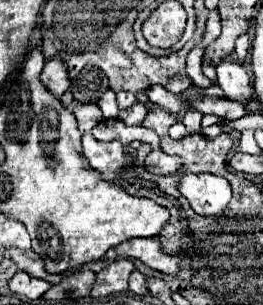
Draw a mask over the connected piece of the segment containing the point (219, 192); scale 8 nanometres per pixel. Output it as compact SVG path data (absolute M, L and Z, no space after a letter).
M212 173L184 175L178 189L198 215L222 213L232 197L230 183L224 177L216 177Z

